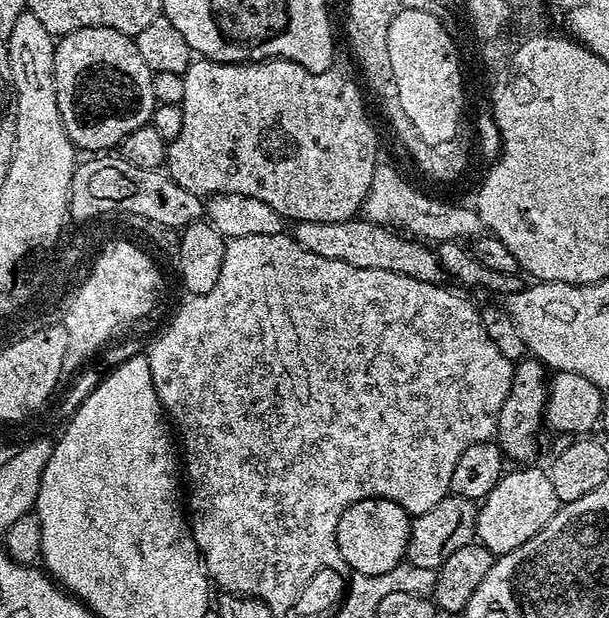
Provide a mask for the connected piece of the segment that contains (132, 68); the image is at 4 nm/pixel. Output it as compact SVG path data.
M101 26L73 30L67 36L58 37L55 46L55 89L57 90L57 110L61 114L61 122L65 126L67 137L71 139L76 149L83 151L84 148L87 154L103 154L108 150L114 149L125 138L125 134L133 134L133 130L150 124L151 115L155 112L156 102L155 95L153 94L153 73L149 70L149 66L145 66L144 60L141 59L141 54L137 50L134 39L121 34L117 30L109 30Z

